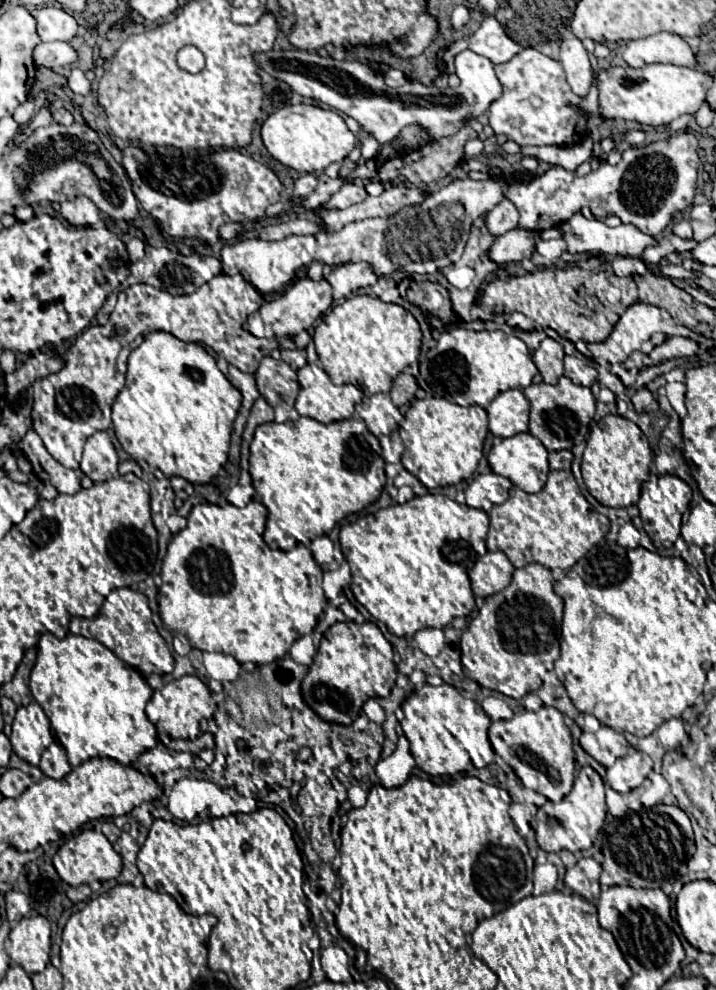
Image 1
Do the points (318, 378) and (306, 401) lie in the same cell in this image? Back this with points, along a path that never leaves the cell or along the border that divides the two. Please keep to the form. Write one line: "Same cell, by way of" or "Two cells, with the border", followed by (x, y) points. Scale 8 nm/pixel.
Same cell, by way of (313, 388), (303, 396)

